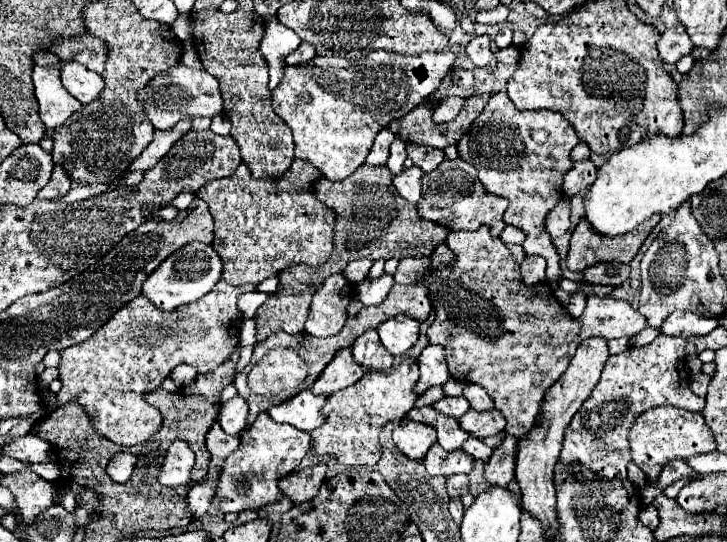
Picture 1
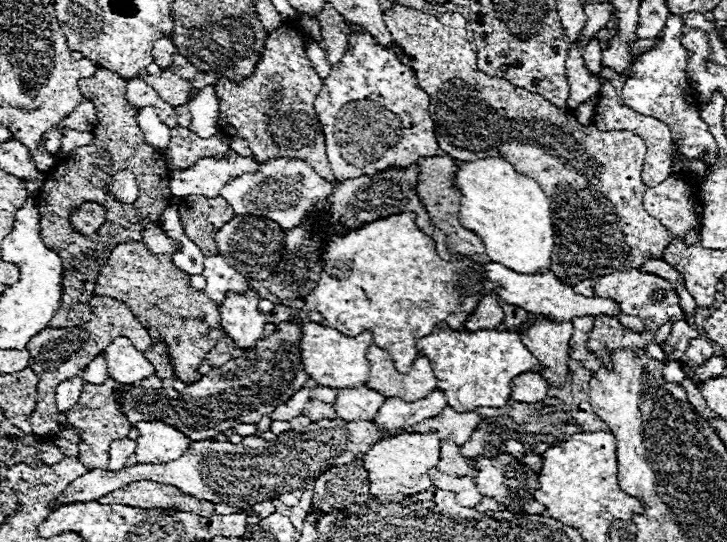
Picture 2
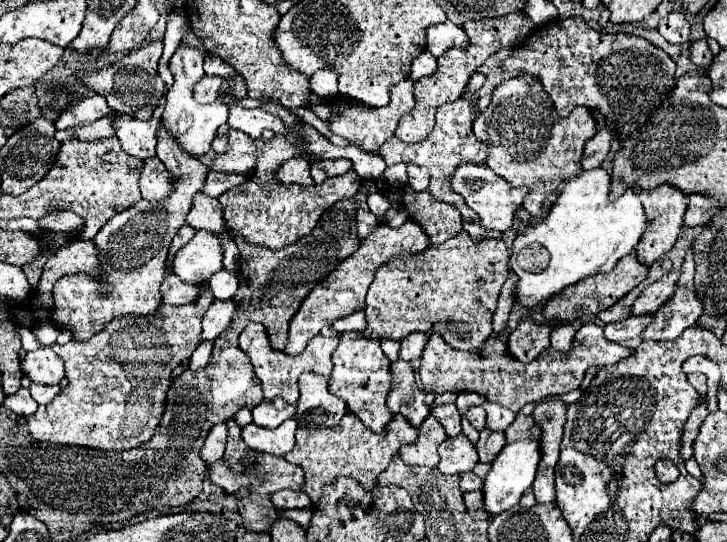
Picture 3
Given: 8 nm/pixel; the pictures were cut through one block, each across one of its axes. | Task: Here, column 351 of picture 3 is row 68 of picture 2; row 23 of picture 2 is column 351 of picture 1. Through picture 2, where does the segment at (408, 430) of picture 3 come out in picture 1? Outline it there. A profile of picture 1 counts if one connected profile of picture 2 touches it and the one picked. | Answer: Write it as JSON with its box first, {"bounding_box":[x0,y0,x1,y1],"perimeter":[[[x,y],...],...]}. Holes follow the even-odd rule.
{"bounding_box":[312,358,418,466],"perimeter":[[[404,358],[392,372],[366,372],[356,384],[338,390],[324,406],[326,422],[312,430],[312,446],[318,456],[334,454],[348,466],[374,466],[380,460],[380,428],[394,418],[406,418],[418,400],[414,384],[418,382],[418,358]]]}

